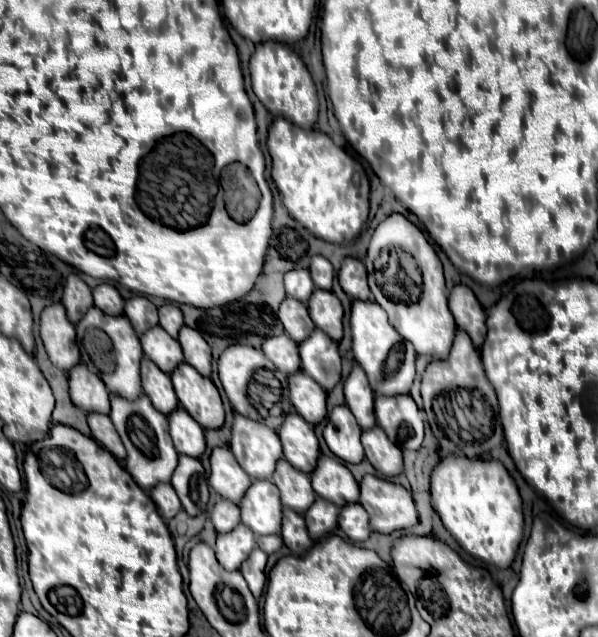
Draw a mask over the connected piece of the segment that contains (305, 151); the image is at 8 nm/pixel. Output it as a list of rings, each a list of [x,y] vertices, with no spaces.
[[[276,117],[268,129],[266,147],[272,157],[272,179],[284,197],[284,207],[302,227],[308,227],[312,235],[328,239],[330,243],[352,241],[360,235],[368,219],[368,179],[362,165],[354,157],[350,157],[344,149],[334,145],[334,141],[326,133],[296,127],[294,123],[288,123],[280,117]]]

